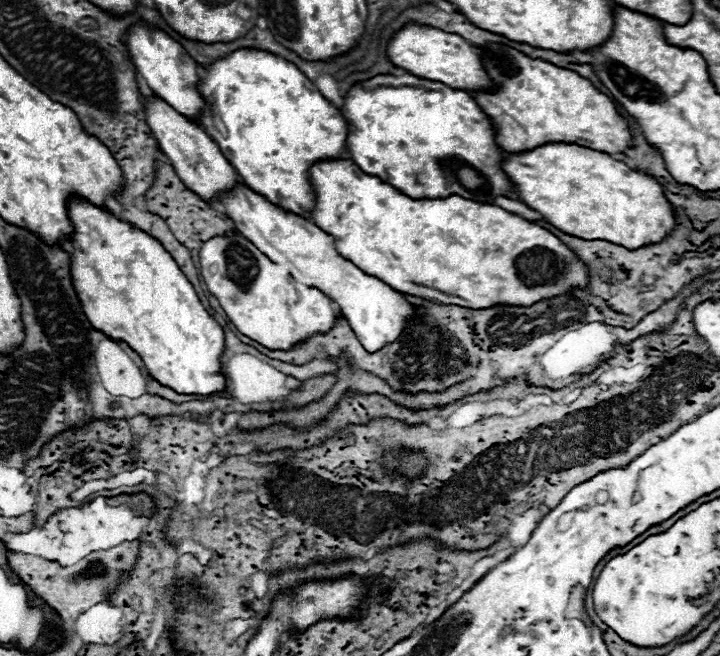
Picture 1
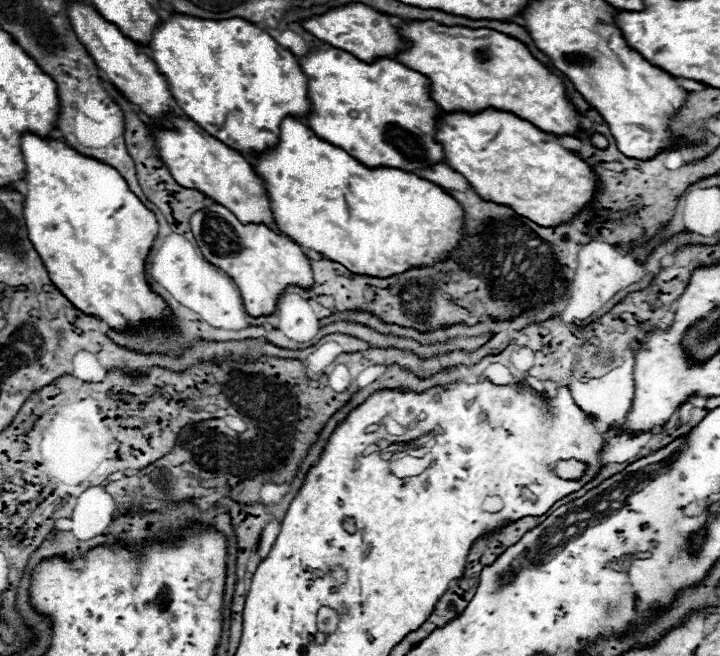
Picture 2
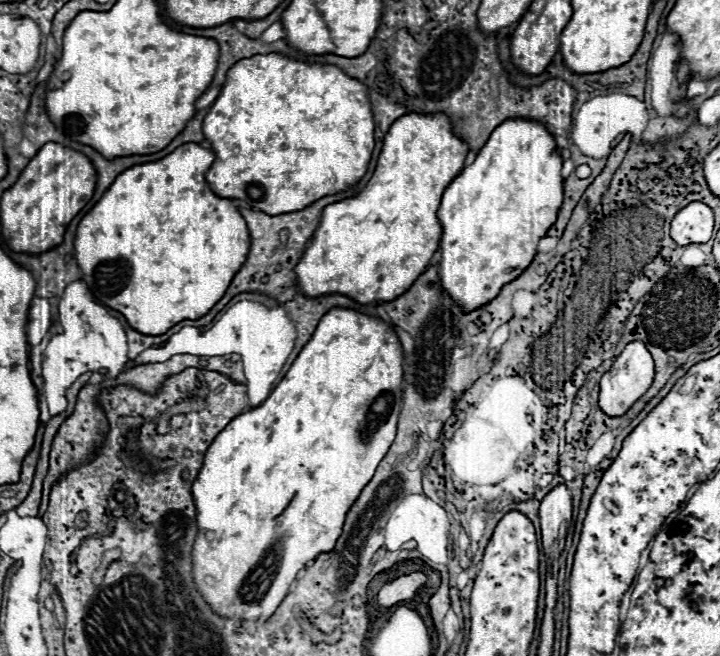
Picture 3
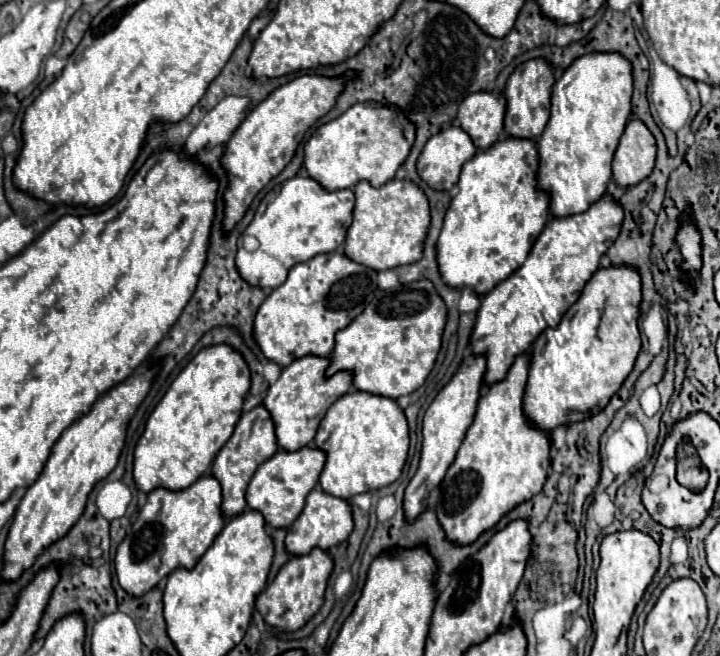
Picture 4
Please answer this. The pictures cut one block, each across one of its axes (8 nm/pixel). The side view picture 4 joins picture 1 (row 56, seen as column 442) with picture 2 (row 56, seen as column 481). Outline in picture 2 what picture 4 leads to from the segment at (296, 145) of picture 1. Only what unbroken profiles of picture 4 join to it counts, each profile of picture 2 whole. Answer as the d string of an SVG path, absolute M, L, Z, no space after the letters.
M176 14L156 28L150 42L150 58L168 78L180 110L210 136L240 152L244 158L276 148L282 120L286 116L306 118L312 108L308 100L308 80L298 58L284 50L270 34L242 18L216 22Z

